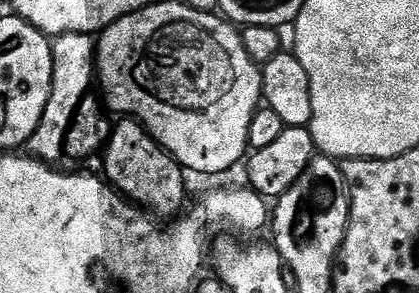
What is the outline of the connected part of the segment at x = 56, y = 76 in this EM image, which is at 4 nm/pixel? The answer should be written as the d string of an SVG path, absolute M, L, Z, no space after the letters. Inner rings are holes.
M65 32L63 36L53 37L52 50L52 90L48 94L48 106L44 106L44 114L40 118L40 126L32 134L32 138L24 148L36 160L45 164L57 165L64 156L64 134L68 134L68 126L72 126L72 114L76 114L76 106L91 91L90 83L96 80L96 40L89 32Z

